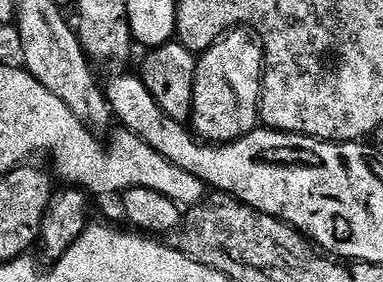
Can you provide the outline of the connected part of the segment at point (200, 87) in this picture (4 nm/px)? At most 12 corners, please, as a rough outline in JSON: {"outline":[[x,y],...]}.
{"outline":[[227,32],[198,56],[189,127],[232,143],[260,126],[263,44]]}

